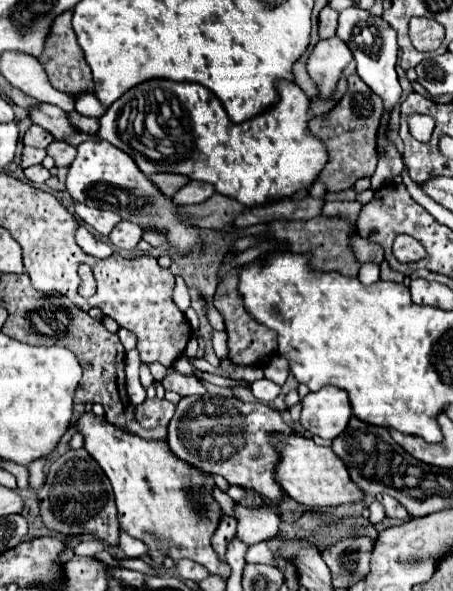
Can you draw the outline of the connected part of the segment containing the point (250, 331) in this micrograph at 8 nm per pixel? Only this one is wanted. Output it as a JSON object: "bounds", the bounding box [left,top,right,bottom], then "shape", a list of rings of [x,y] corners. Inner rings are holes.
{"bounds":[213,271,277,367],"shape":[[[229,271],[227,277],[219,283],[217,291],[215,291],[215,299],[213,305],[219,309],[219,313],[225,319],[225,331],[229,335],[229,353],[227,359],[235,365],[245,365],[245,367],[257,367],[265,361],[265,357],[273,357],[277,353],[277,343],[275,343],[275,335],[271,329],[263,327],[261,323],[257,323],[255,319],[251,319],[251,315],[247,315],[247,309],[243,307],[243,297],[239,295],[239,271]],[[265,337],[267,337],[267,345],[265,345]]]}

